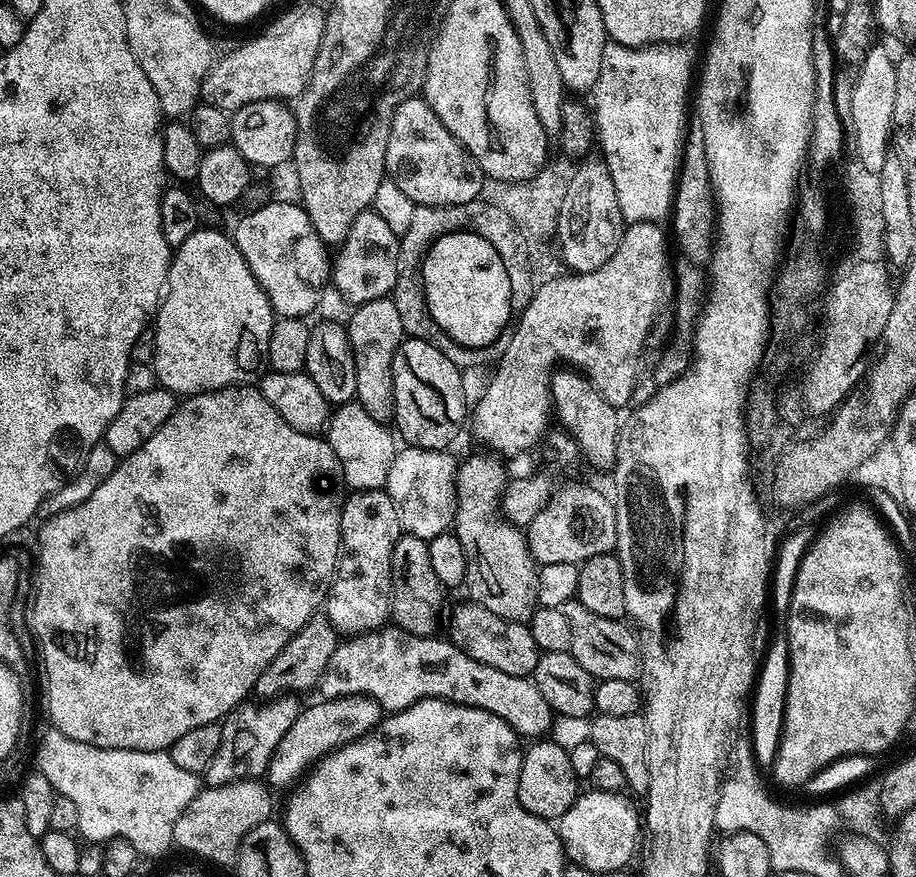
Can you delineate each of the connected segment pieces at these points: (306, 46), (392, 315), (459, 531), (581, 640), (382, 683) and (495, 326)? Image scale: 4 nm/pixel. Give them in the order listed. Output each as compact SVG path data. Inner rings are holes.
M300 4L297 8L286 9L261 36L238 45L233 52L226 53L221 60L219 57L213 63L200 86L200 100L231 114L250 102L286 102L299 97L308 87L314 58L318 58L318 46L322 46L325 15L325 9L316 4Z
M391 298L371 300L357 304L351 309L352 317L346 320L350 350L354 354L355 403L370 414L370 418L388 422L394 416L394 382L392 381L392 359L400 343L406 338L397 306Z
M480 451L484 452L461 459L456 469L454 531L466 550L466 589L486 610L509 621L527 622L538 607L538 565L528 549L527 535L502 515L504 491L510 483L505 461L491 451Z
M578 599L566 602L563 609L570 622L571 653L582 670L589 672L597 681L610 678L635 681L641 675L640 642L637 633L631 627L628 629L623 619L602 618L602 614L586 610Z
M385 626L377 628L375 632L364 632L360 636L351 636L339 641L334 650L334 654L330 654L330 662L326 662L326 670L322 670L322 678L318 685L319 695L326 700L333 700L339 696L369 696L371 700L379 702L381 709L385 713L391 714L393 712L401 712L410 706L414 706L414 702L419 700L450 700L454 704L461 704L462 706L470 706L478 710L484 710L490 714L496 714L498 718L502 718L502 722L506 722L516 732L516 735L521 738L544 738L553 731L554 713L552 708L546 702L546 698L542 698L542 694L538 694L538 686L526 676L515 676L514 674L502 674L502 670L494 670L494 666L486 666L482 662L478 662L474 658L470 658L458 646L452 644L451 639L443 638L439 640L439 635L433 634L430 636L415 636L406 630L395 626Z
M455 232L434 241L428 255L422 261L422 279L425 302L429 304L430 314L441 330L455 343L460 343L464 347L490 346L490 342L494 342L494 338L498 338L498 334L502 334L502 330L509 327L513 319L510 278L506 278L506 266L502 266L502 258L498 258L498 250L494 250L494 246L490 246L490 242L486 242L486 238L482 238L477 232Z

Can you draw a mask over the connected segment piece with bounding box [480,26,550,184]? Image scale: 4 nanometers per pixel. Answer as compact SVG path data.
M511 26L497 27L497 38L492 49L492 82L488 86L486 114L501 154L493 161L484 161L480 169L484 171L485 177L514 184L533 179L550 160L550 134L542 126L542 122L538 122L538 114L534 114L526 66L522 62L522 46L518 42L518 34Z

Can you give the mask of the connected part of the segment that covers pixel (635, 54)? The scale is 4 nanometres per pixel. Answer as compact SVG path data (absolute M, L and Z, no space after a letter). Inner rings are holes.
M605 43L602 50L602 70L590 93L594 105L595 135L598 137L604 165L618 190L618 206L628 224L664 222L669 219L676 193L677 168L681 163L682 145L686 135L684 107L689 107L688 87L693 87L692 52L688 46L649 46L627 48Z

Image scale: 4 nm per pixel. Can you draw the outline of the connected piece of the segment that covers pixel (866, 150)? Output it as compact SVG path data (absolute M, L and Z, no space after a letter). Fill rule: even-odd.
M873 46L865 56L865 61L858 65L860 73L856 76L856 85L852 88L852 120L850 116L850 128L856 131L856 152L855 159L862 162L862 165L877 174L882 170L886 162L887 154L890 151L890 137L894 131L892 119L894 118L894 94L896 93L896 60L884 48Z

